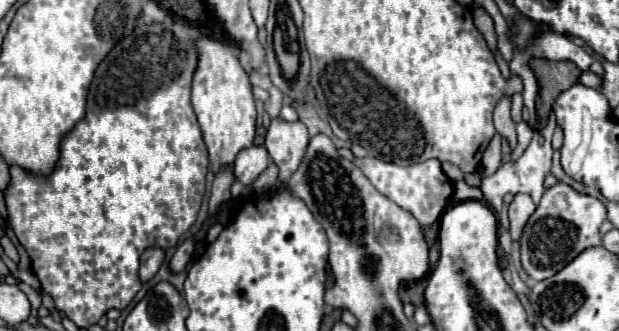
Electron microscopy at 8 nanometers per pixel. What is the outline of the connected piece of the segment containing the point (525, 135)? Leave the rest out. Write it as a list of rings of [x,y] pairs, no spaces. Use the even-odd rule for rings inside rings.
[[[524,121],[516,126],[516,131],[518,143],[517,148],[512,150],[511,161],[517,161],[517,159],[521,157],[525,151],[525,147],[529,145],[534,133],[533,129]]]

